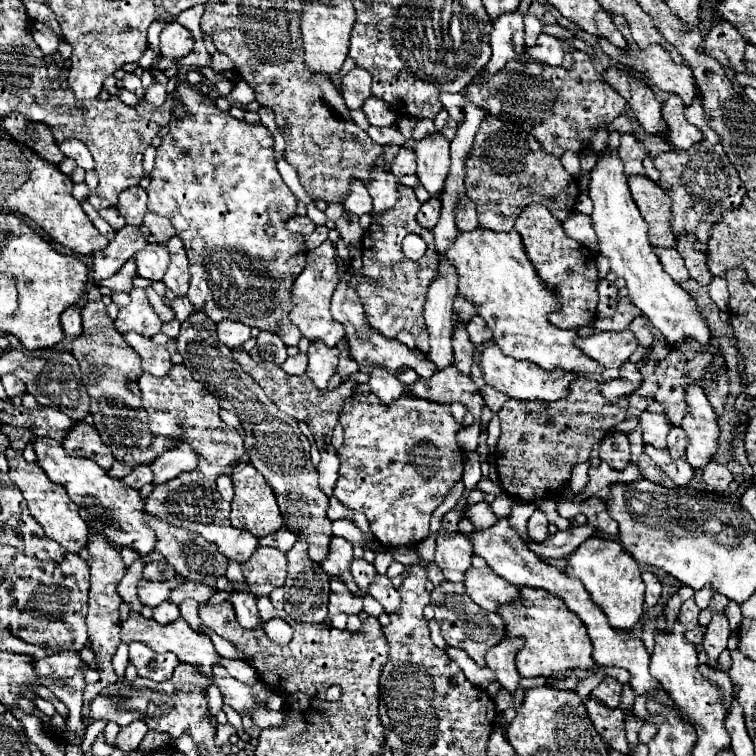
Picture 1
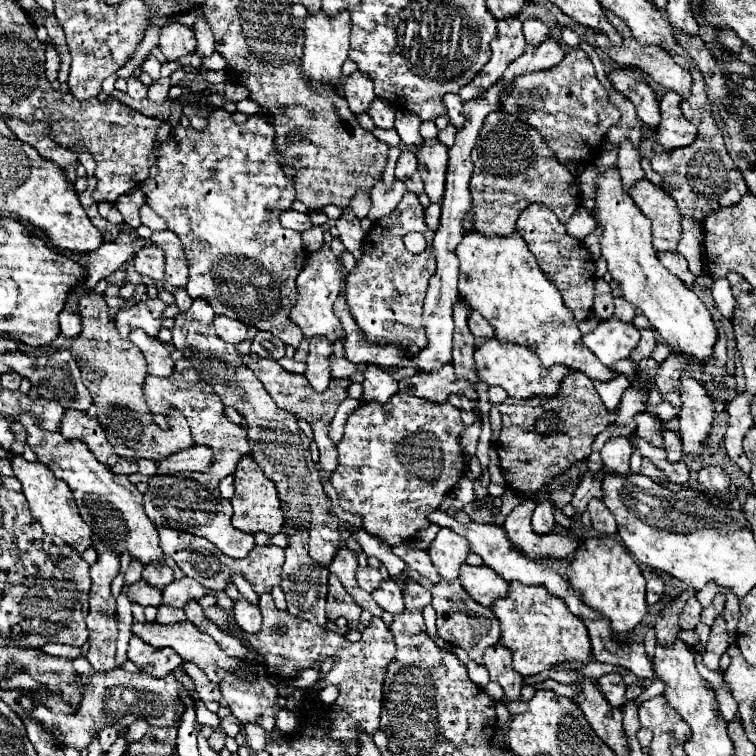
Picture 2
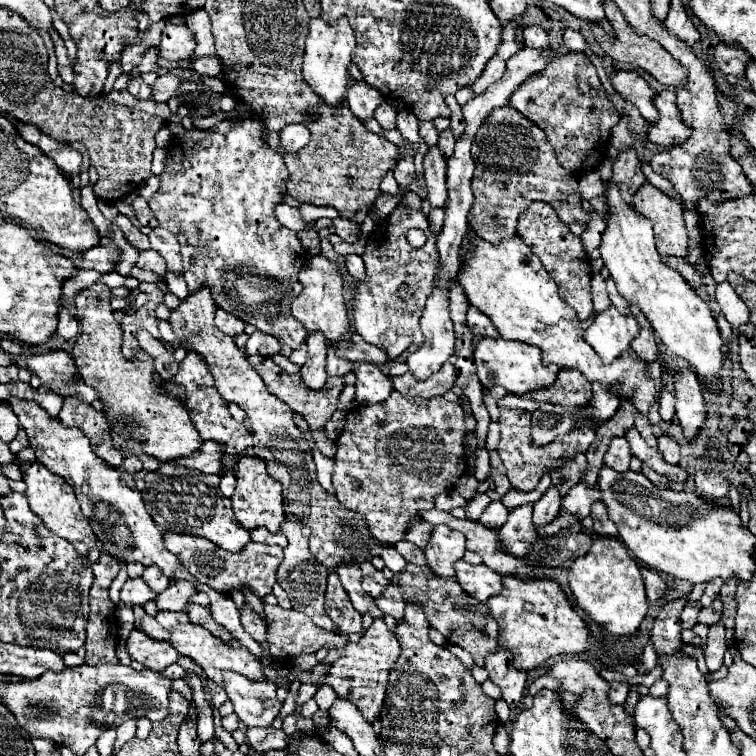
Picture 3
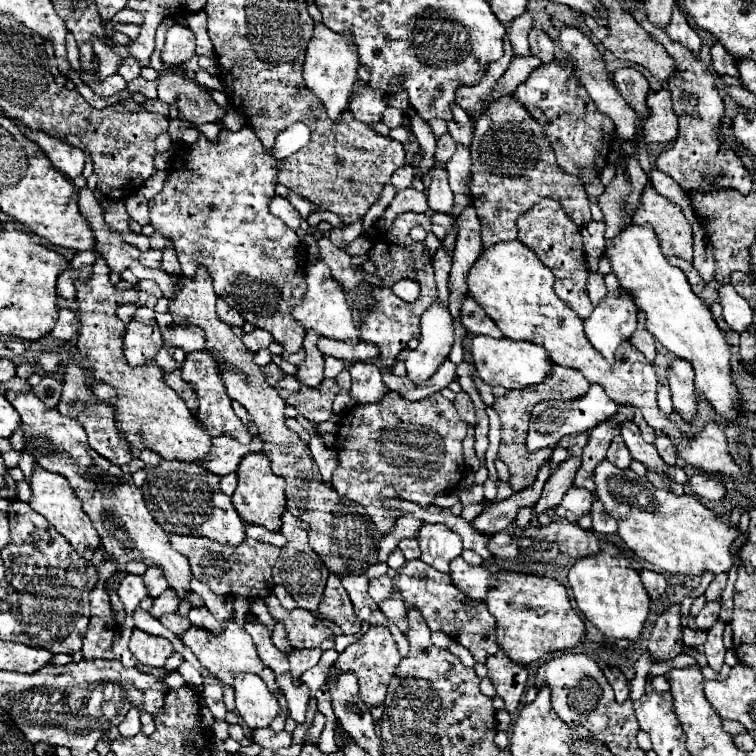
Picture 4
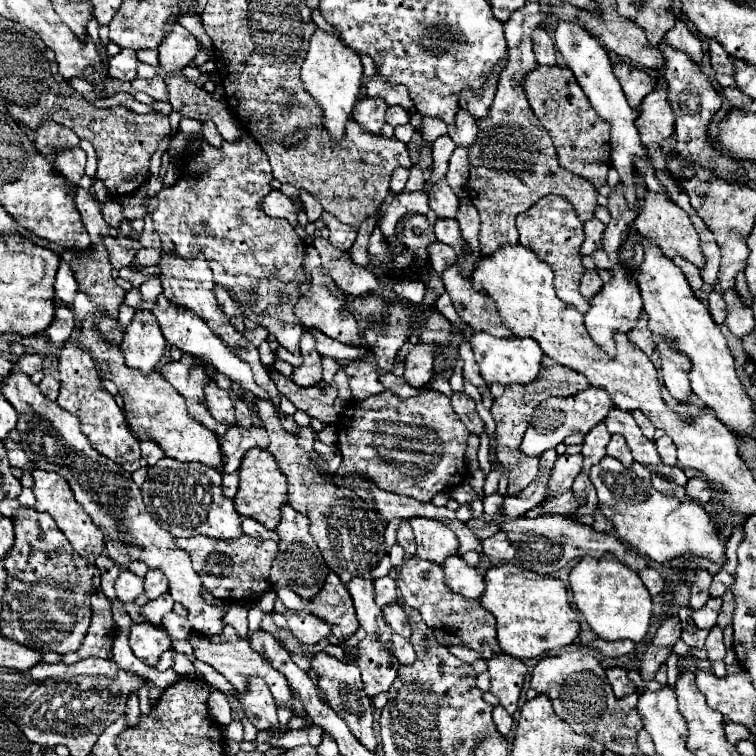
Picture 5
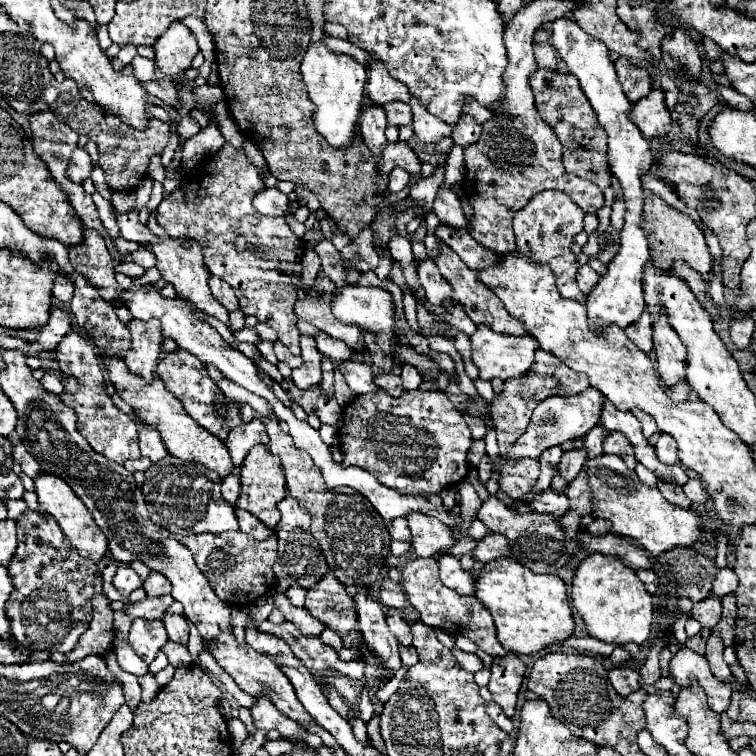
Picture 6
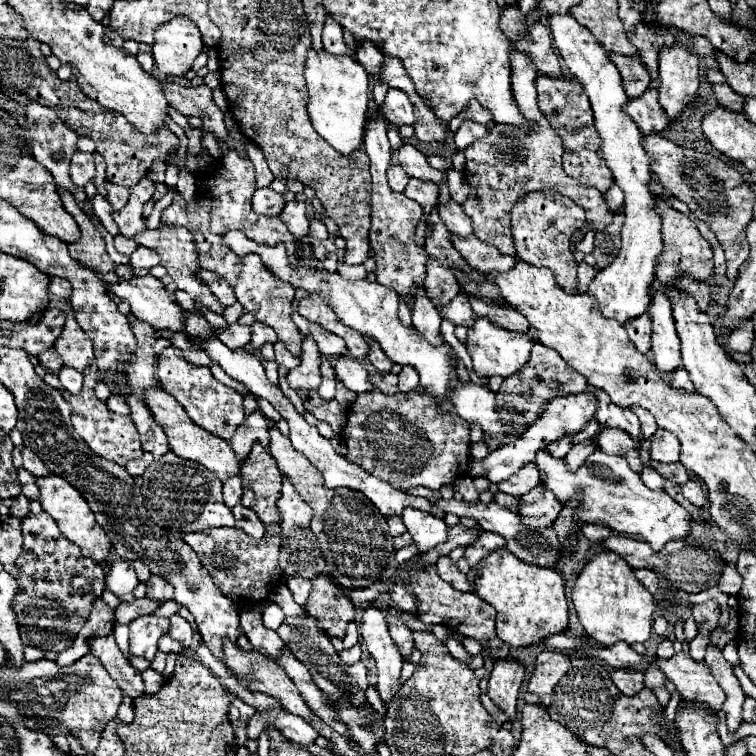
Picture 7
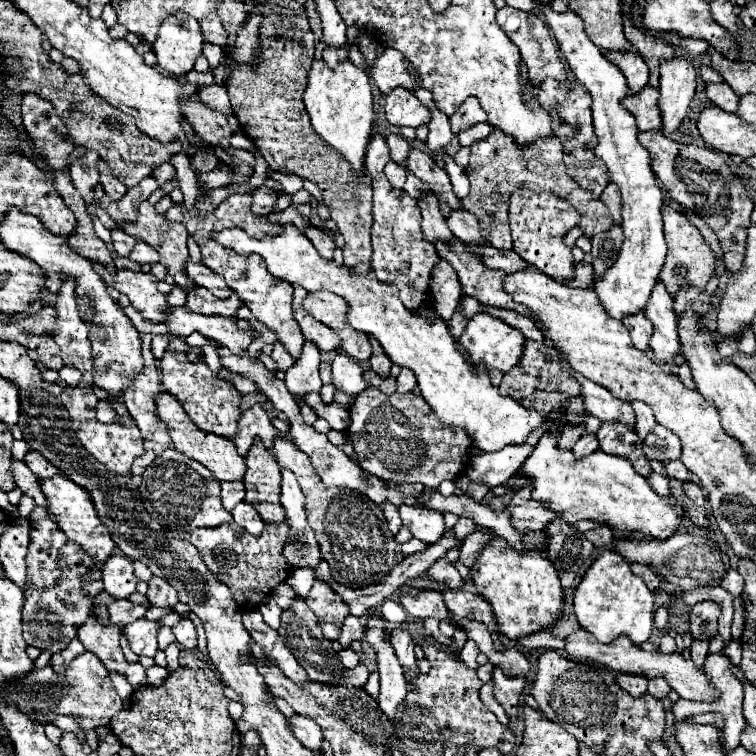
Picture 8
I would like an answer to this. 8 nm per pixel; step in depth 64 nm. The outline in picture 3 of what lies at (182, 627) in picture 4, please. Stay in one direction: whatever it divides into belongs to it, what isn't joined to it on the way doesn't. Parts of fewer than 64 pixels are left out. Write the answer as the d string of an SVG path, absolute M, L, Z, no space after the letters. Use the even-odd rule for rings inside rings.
M158 612L156 620L168 630L168 628L176 628L182 622L188 622L186 612Z

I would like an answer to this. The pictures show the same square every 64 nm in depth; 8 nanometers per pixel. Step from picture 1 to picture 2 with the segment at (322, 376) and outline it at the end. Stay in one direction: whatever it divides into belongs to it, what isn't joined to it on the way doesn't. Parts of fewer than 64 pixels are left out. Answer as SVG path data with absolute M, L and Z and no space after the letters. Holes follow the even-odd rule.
M314 336L310 340L310 350L308 350L308 362L306 362L306 372L304 376L312 384L316 392L324 392L330 382L330 364L328 358L334 354L334 348L328 340L322 336Z

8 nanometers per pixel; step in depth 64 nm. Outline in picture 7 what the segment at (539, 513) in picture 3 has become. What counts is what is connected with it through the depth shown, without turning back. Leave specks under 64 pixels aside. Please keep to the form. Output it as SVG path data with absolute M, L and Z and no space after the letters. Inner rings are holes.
M590 438L590 440L584 440L584 442L580 442L580 444L574 444L572 450L566 454L568 468L570 468L570 470L580 468L580 464L584 464L584 460L586 460L596 448L598 448L598 446L594 444L592 438Z

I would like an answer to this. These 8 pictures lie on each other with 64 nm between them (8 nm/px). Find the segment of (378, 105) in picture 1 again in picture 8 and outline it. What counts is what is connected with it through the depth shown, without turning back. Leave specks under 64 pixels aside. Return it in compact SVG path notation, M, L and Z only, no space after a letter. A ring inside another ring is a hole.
M394 88L386 98L386 118L394 126L422 126L432 120L432 110L426 108L412 90Z

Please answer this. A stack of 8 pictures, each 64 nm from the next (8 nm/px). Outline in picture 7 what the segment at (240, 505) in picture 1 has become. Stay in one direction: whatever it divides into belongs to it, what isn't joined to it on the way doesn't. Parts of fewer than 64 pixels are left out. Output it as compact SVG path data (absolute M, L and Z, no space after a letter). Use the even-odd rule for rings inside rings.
M254 444L242 464L242 488L242 506L252 508L264 524L280 522L276 502L280 498L282 474L276 460L262 448L262 444Z

